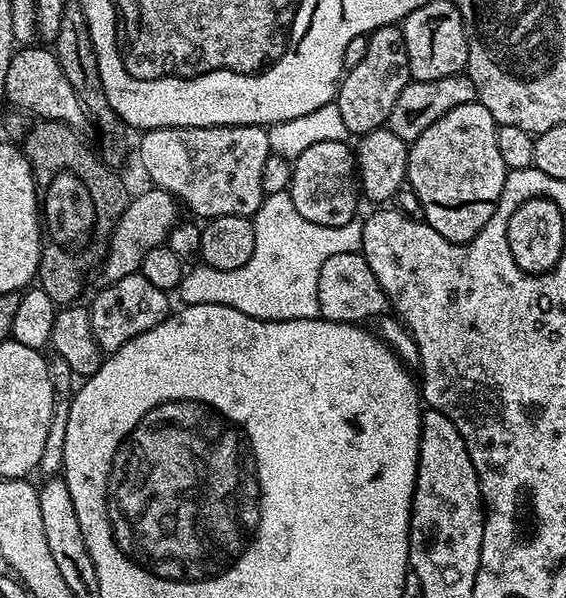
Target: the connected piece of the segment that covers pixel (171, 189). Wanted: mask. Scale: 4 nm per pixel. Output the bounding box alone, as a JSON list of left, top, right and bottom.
[138,125,272,221]

